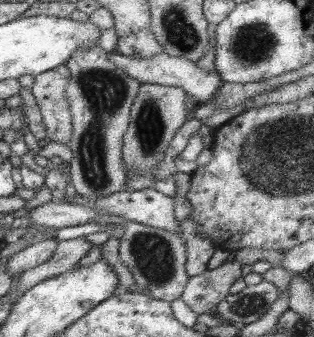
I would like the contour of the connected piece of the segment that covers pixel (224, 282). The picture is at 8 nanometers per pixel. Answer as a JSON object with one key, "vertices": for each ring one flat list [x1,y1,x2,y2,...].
{"vertices":[[240,259,226,263,226,261,217,268,207,269,205,272,197,276,190,277,184,286,184,291,181,298,186,304,198,315,212,313,214,308,225,300,229,294,229,288,238,279,241,278,241,261]]}

